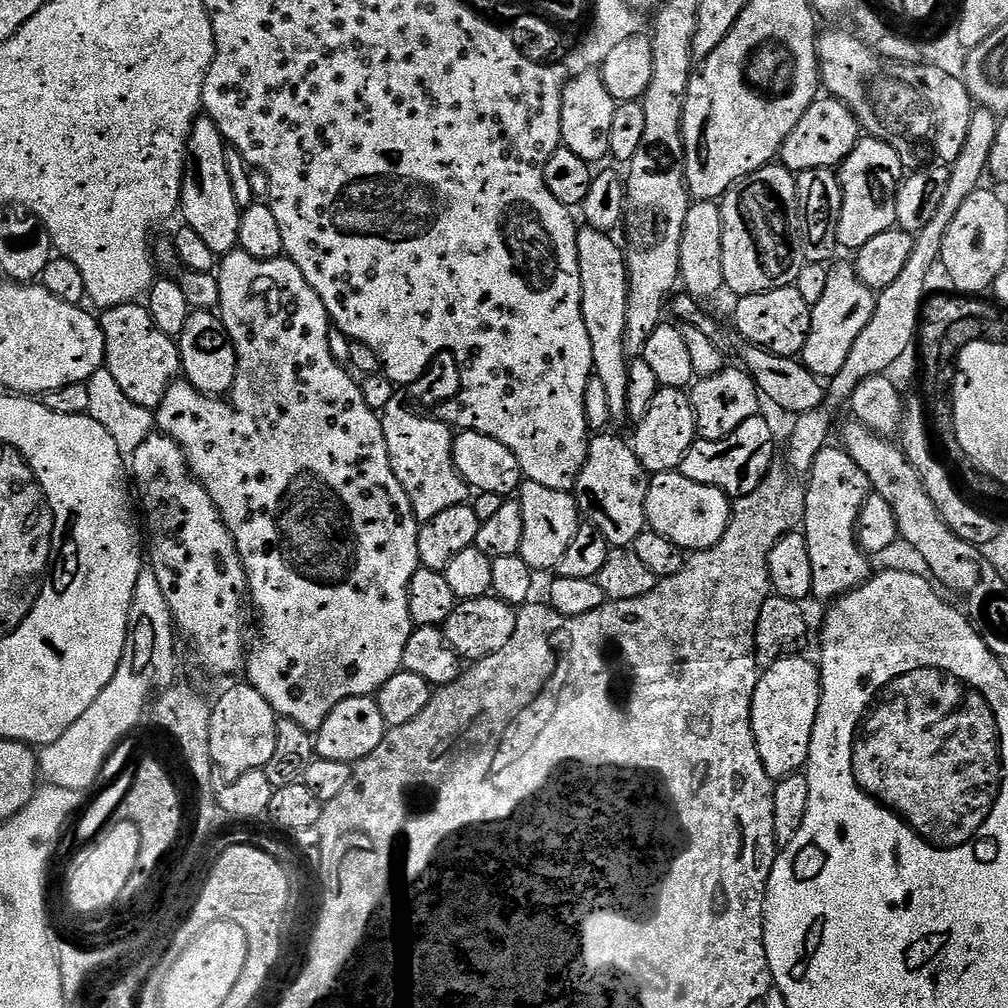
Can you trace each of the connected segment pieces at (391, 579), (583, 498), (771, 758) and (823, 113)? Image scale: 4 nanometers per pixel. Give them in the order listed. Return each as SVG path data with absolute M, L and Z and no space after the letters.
M233 250L219 261L216 281L220 291L218 308L222 313L224 329L227 330L236 351L238 365L236 381L233 382L230 393L232 401L229 404L220 404L224 402L217 402L203 392L177 382L169 388L159 408L155 409L155 427L183 448L185 457L190 461L192 475L212 495L216 509L232 531L236 549L244 559L250 600L251 603L252 600L256 603L256 608L260 611L260 632L264 635L264 640L257 642L256 649L247 653L247 683L254 690L258 690L258 694L262 694L266 702L270 702L277 717L293 720L309 730L318 730L330 710L334 710L339 703L346 702L351 696L372 696L379 693L382 685L390 682L390 678L394 678L394 674L404 667L403 652L414 631L410 618L408 587L414 574L422 567L418 554L421 521L412 509L412 500L406 494L402 482L398 482L392 469L381 417L374 410L370 410L370 406L366 406L366 398L362 398L359 383L355 379L352 381L351 374L340 368L339 362L332 357L332 340L328 337L328 311L310 282L306 282L302 270L298 270L295 262L287 258L259 260L245 252Z
M596 434L591 437L588 441L588 457L586 458L586 462L582 466L582 470L580 471L580 476L576 480L576 487L574 489L574 495L576 497L576 505L582 509L587 516L592 520L590 521L591 527L596 528L604 535L604 539L608 541L609 545L613 549L616 548L624 548L627 546L635 545L638 537L644 533L646 530L646 521L644 518L644 507L646 506L646 494L648 493L648 482L650 479L649 473L644 471L644 467L642 466L642 462L638 462L638 454L633 450L631 443L627 439L623 440L620 436L604 436L608 434Z
M784 656L776 660L768 669L759 673L754 698L752 699L752 729L756 739L756 749L762 758L766 774L774 782L786 776L799 773L808 763L810 738L814 734L814 722L818 718L820 705L820 669L804 656Z
M818 98L809 106L806 114L798 118L798 126L790 130L786 142L780 147L779 163L793 174L819 168L839 169L862 139L860 128L861 121L857 120L847 104L835 98Z

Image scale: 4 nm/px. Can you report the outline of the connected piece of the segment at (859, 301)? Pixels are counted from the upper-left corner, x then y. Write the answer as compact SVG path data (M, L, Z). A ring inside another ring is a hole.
M851 263L835 264L829 267L826 291L822 293L822 298L818 298L818 302L811 305L812 329L802 353L804 367L809 368L817 378L834 378L839 374L858 339L858 334L861 334L875 314L877 293L867 288L862 278L858 278Z

